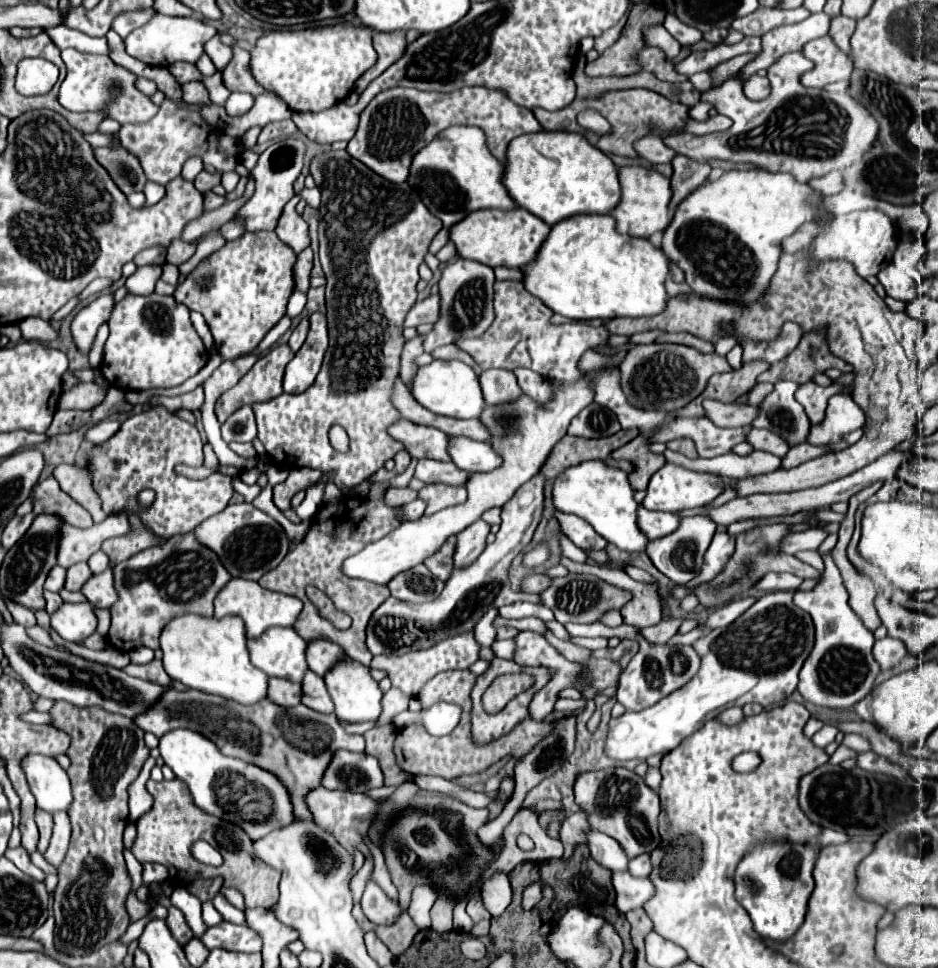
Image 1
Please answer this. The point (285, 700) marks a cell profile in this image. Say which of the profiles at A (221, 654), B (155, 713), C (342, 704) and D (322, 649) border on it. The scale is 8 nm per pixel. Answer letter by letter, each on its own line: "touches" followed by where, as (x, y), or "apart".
A: touches (267, 686)
B: touches (281, 705)
C: apart
D: apart

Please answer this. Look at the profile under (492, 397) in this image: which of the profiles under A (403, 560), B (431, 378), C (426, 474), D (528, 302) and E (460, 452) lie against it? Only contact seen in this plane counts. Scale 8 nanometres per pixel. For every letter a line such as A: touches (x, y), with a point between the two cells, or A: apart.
A: touches (504, 401)
B: touches (481, 390)
C: apart
D: touches (500, 368)
E: apart

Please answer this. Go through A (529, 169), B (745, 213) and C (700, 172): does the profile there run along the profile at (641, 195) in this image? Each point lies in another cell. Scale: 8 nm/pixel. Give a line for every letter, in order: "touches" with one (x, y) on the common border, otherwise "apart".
A: touches (619, 192)
B: touches (667, 225)
C: touches (671, 197)

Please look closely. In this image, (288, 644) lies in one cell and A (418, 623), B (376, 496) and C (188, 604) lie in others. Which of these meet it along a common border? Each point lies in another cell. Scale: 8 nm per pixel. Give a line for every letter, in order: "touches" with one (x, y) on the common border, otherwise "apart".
A: apart
B: touches (299, 634)
C: apart

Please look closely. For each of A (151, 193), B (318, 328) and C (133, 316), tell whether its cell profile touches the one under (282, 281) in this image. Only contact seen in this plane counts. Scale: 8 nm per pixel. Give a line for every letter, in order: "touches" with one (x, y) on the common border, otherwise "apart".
A: apart
B: apart
C: touches (181, 303)

